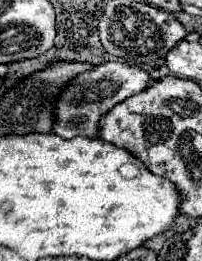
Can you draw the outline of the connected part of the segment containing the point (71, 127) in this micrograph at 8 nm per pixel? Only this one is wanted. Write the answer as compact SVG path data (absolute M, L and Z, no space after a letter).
M104 62L104 64L96 66L92 72L78 74L72 80L72 86L68 86L58 100L54 132L62 138L76 138L76 136L98 138L100 118L106 112L110 112L116 104L146 90L150 86L150 82L152 80L146 70L142 70L138 66L128 66L124 62Z

